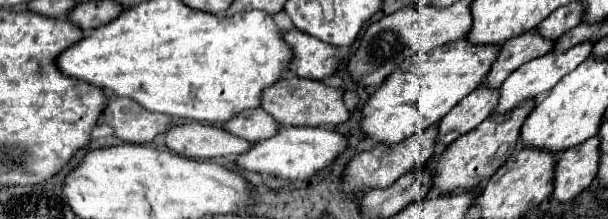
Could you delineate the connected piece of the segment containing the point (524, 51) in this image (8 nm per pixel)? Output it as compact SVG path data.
M531 30L527 34L511 38L509 42L503 44L497 62L493 64L493 68L487 74L483 84L489 88L499 88L505 82L505 78L513 70L517 70L523 62L543 56L545 52L553 50L553 46L555 46L555 40L541 38L541 34L537 34L537 30Z

